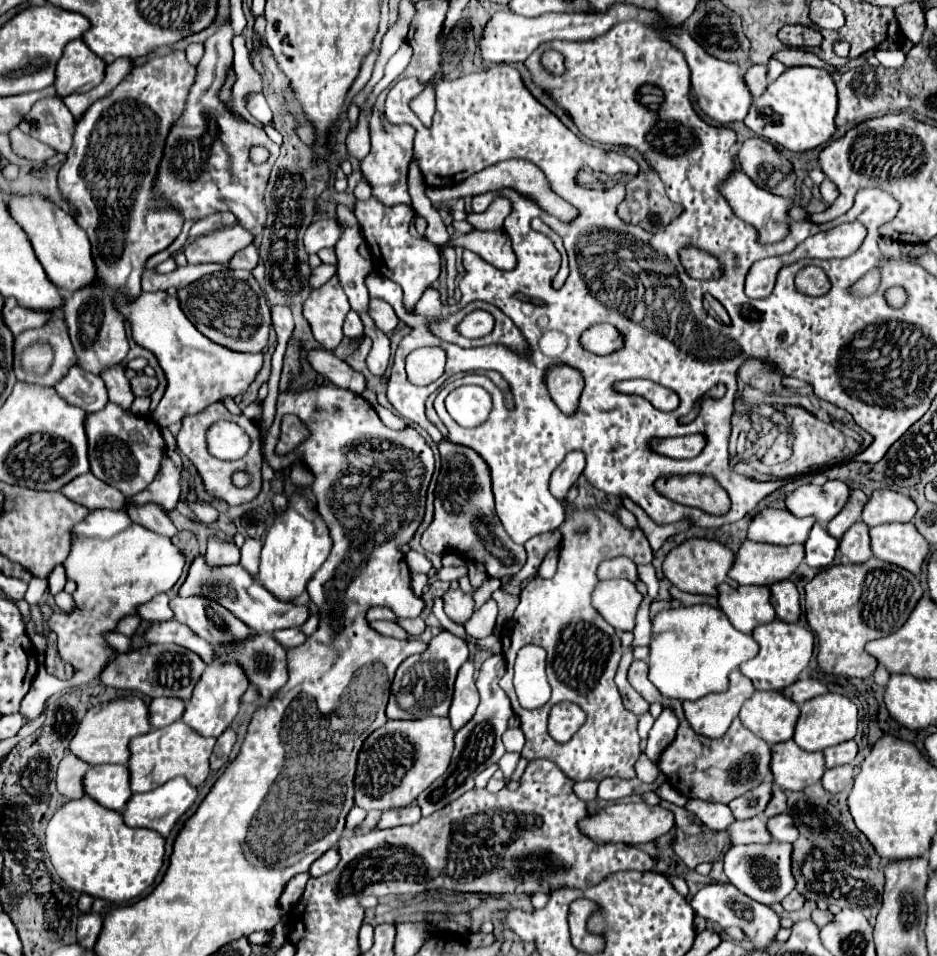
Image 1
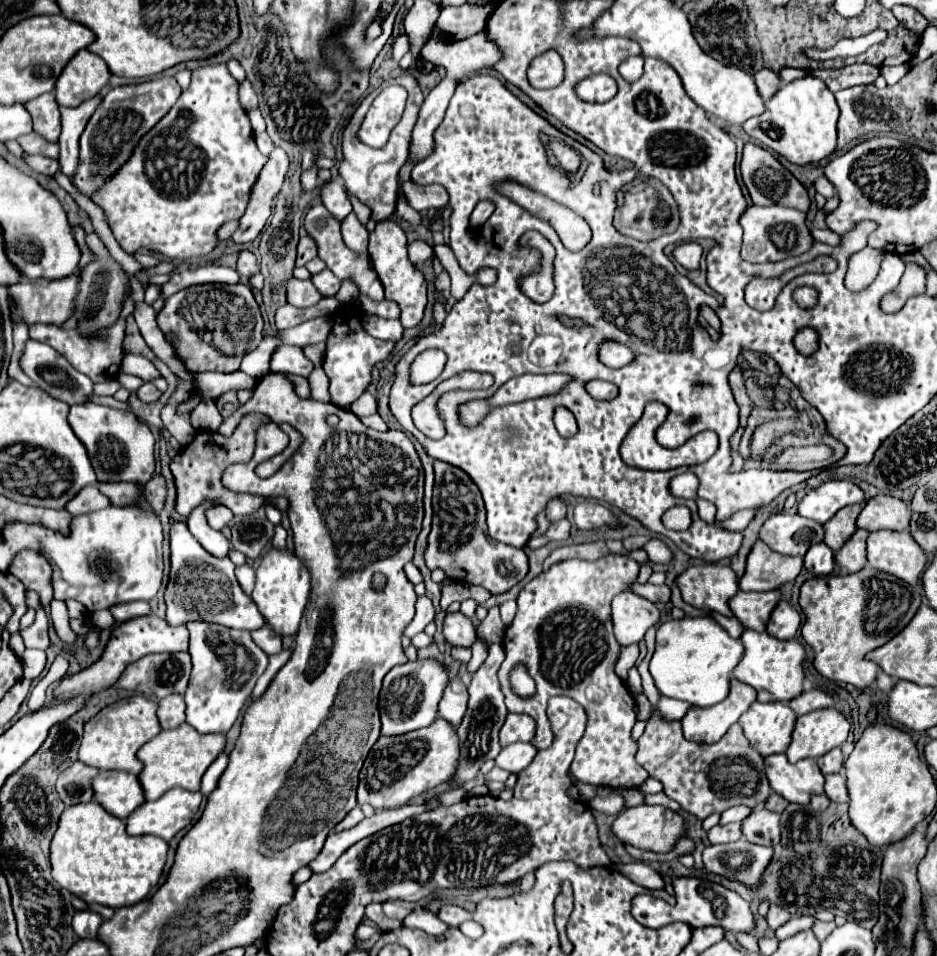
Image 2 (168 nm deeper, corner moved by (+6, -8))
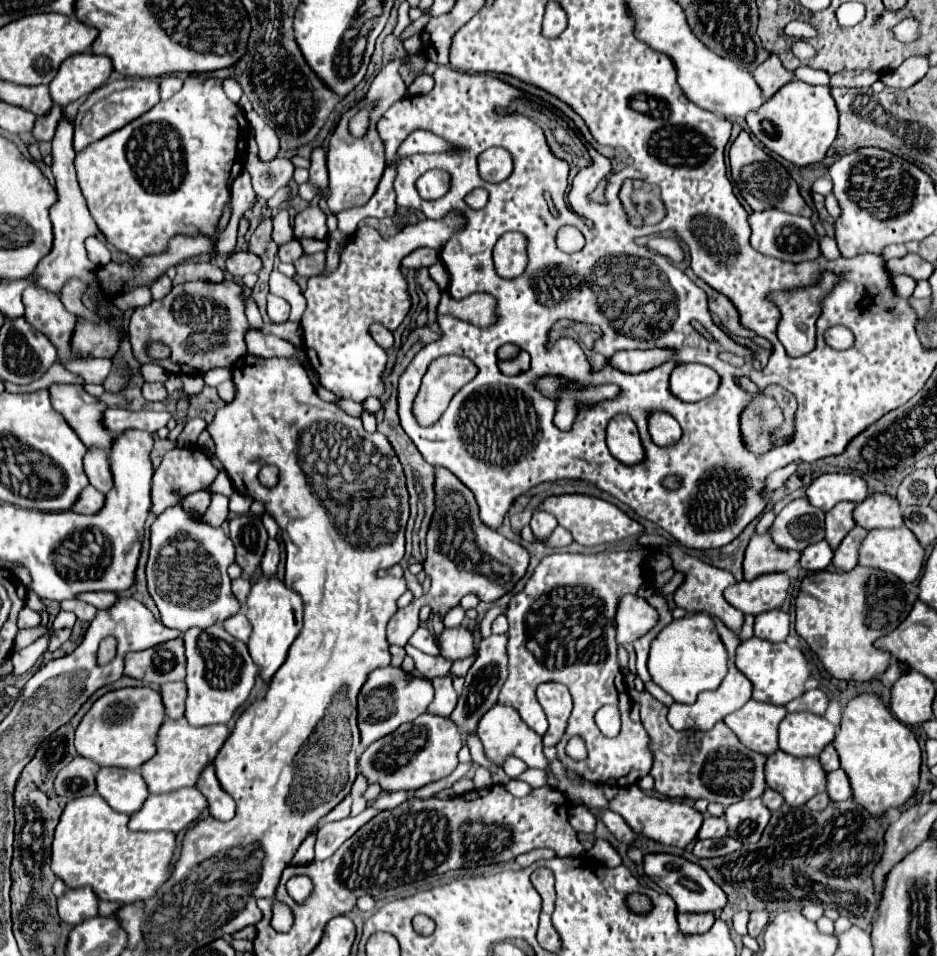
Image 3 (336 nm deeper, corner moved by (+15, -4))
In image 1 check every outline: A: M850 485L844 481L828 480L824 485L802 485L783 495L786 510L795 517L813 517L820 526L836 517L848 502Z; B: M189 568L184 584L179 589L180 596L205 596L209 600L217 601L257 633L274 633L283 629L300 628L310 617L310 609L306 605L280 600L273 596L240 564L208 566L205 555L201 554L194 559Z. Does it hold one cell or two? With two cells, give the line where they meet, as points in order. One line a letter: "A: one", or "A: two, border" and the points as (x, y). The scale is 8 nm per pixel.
A: one
B: one

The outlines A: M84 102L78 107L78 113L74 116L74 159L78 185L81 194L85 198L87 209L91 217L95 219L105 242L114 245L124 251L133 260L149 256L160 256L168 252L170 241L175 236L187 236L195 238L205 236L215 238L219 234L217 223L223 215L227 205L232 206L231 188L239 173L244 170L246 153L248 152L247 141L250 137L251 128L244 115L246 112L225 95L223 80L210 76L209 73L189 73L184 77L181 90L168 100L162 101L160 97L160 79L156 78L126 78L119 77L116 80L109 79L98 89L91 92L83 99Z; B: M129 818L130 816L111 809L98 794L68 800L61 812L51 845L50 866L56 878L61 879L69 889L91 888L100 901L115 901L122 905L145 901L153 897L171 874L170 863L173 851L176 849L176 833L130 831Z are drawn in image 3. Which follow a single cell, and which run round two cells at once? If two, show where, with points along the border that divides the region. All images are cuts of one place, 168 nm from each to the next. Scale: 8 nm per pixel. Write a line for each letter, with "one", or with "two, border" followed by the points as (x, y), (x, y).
A: two, border (162, 101), (122, 128), (103, 136), (76, 153)
B: one

